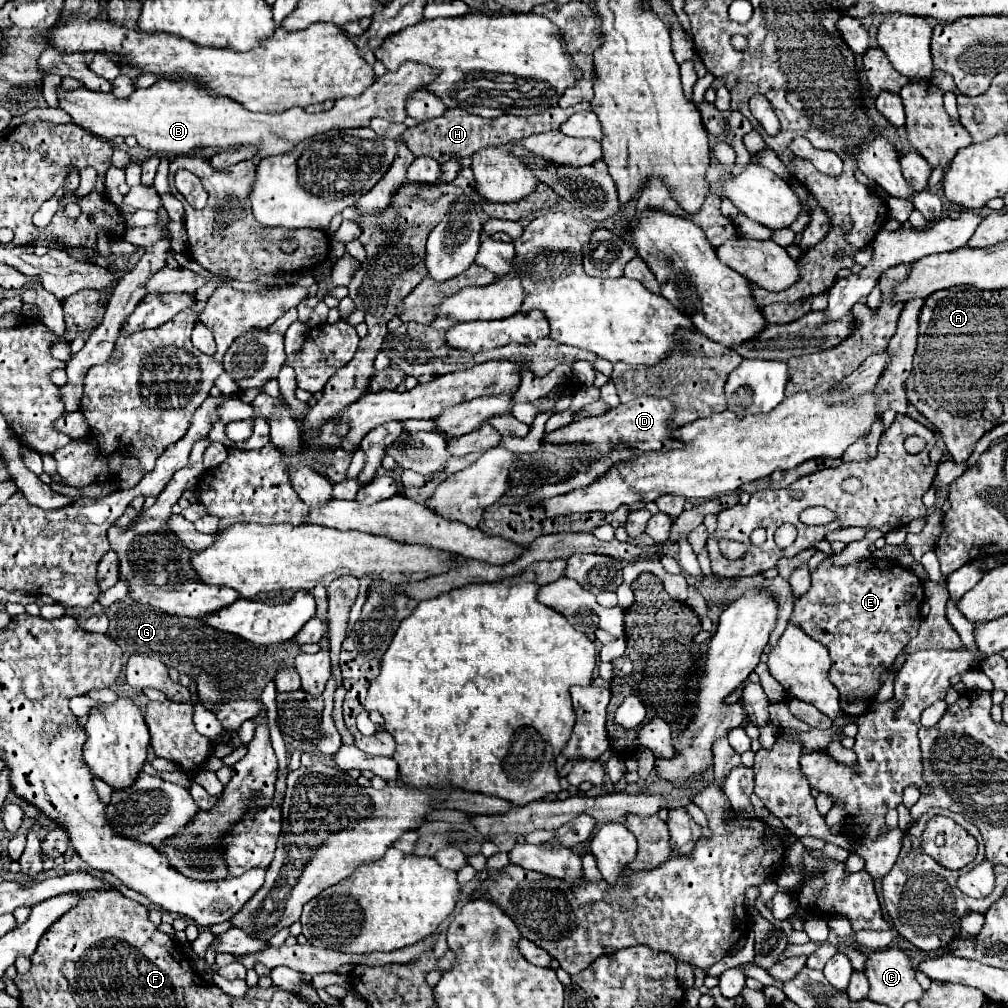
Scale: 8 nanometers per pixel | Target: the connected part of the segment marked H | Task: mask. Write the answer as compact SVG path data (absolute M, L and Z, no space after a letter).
M589 101L581 102L573 107L561 109L561 107L553 107L545 113L539 115L529 115L529 117L513 117L513 115L505 115L505 117L497 117L497 119L483 119L471 113L465 113L465 109L449 109L445 115L429 119L417 127L407 129L401 137L407 141L407 147L413 151L415 157L421 155L429 155L433 159L437 159L441 165L445 161L449 161L453 155L455 157L469 157L475 151L479 151L485 145L499 145L511 139L523 139L535 133L545 133L551 129L559 129L559 125L575 111L588 110L592 111Z

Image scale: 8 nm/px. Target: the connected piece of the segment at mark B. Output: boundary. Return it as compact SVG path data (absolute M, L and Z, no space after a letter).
M405 61L401 63L395 71L387 71L383 77L379 77L373 87L369 87L363 95L359 97L343 97L337 99L335 105L329 111L321 113L307 113L303 107L287 109L285 113L253 113L245 109L241 103L221 97L219 93L209 93L201 83L197 81L185 81L185 79L159 79L147 89L137 89L131 97L127 99L117 99L113 93L95 93L85 87L61 93L59 89L59 107L67 111L73 117L73 123L91 131L97 137L103 139L113 139L117 135L127 137L133 135L137 143L147 149L153 155L187 155L195 149L227 149L227 147L257 147L257 157L269 157L277 153L289 153L297 143L301 143L307 137L313 137L317 133L327 133L333 129L351 129L351 127L369 127L373 117L383 117L391 123L403 123L405 121L405 101L409 99L411 91L425 89L431 81L437 79L435 69L427 69L427 65L415 63L415 61Z

